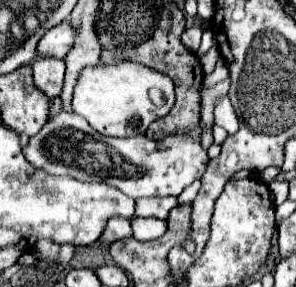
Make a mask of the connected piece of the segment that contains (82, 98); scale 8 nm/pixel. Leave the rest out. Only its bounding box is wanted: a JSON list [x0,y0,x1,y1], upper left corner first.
[73,62,173,138]

